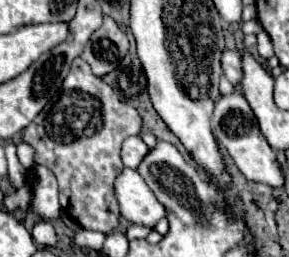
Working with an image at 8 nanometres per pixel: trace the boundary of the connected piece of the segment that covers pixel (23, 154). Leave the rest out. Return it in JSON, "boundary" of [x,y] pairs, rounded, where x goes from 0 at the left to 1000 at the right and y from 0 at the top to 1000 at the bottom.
{"boundary":[[[59,560],[59,607],[66,607],[66,630],[93,654],[93,661],[107,661],[107,646],[121,638],[114,630],[114,584],[107,584],[107,568],[93,568],[93,560]]]}

